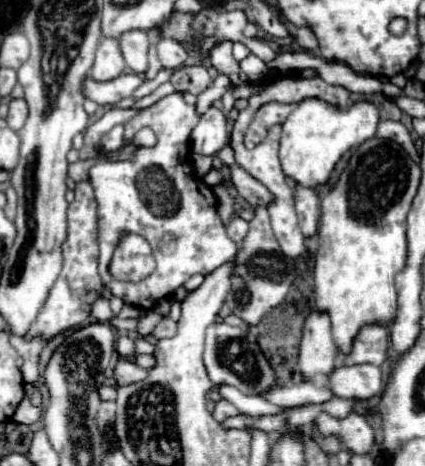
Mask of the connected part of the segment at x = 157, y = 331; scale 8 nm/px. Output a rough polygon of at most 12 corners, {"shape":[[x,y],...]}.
{"shape":[[169,317],[155,325],[151,335],[155,339],[175,335],[177,323]]}

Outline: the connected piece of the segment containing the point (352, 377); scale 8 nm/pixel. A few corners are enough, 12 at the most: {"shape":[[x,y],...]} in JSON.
{"shape":[[377,365],[335,367],[337,397],[365,401],[383,391]]}

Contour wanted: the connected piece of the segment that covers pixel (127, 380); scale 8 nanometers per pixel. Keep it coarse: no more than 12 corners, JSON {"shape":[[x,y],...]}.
{"shape":[[121,359],[113,379],[119,385],[131,385],[147,377],[147,369]]}

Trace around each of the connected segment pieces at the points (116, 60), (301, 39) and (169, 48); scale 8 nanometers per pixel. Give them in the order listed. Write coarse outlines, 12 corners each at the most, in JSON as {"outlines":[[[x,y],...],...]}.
{"outlines":[[[101,39],[91,79],[111,81],[125,71],[115,39]],[[299,27],[295,41],[301,49],[317,51],[317,37],[309,27]],[[173,39],[157,43],[157,57],[165,69],[175,69],[187,51]]]}

